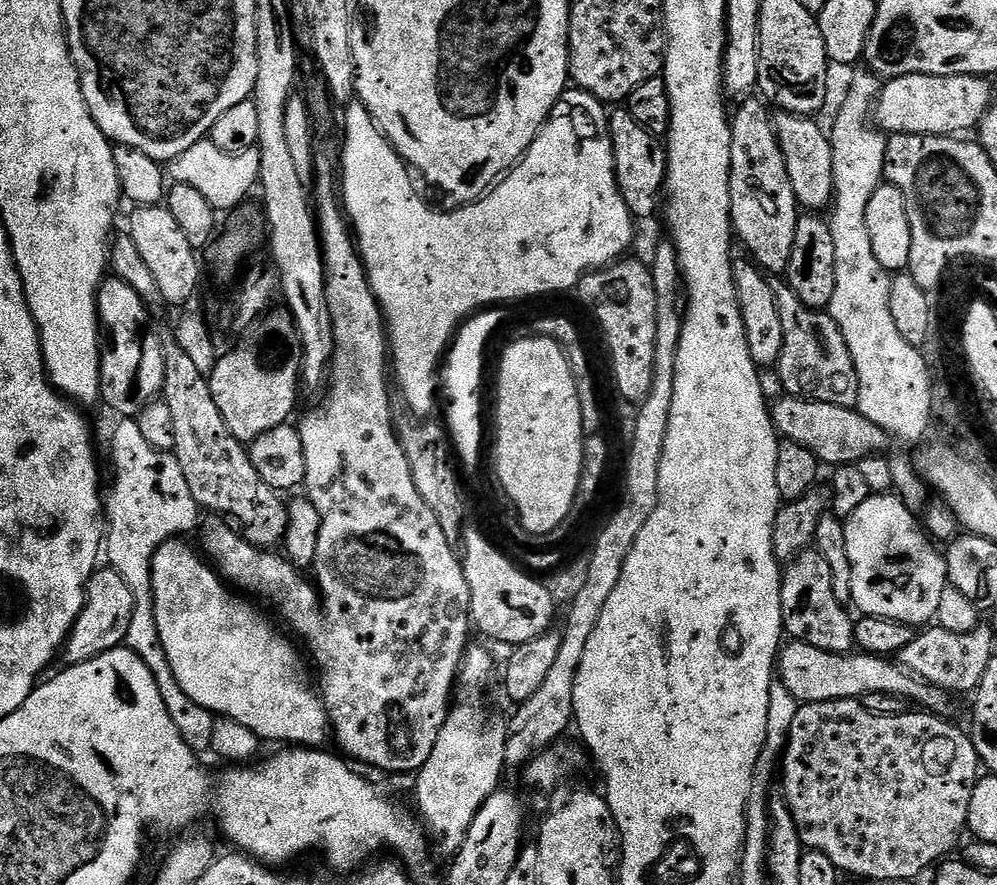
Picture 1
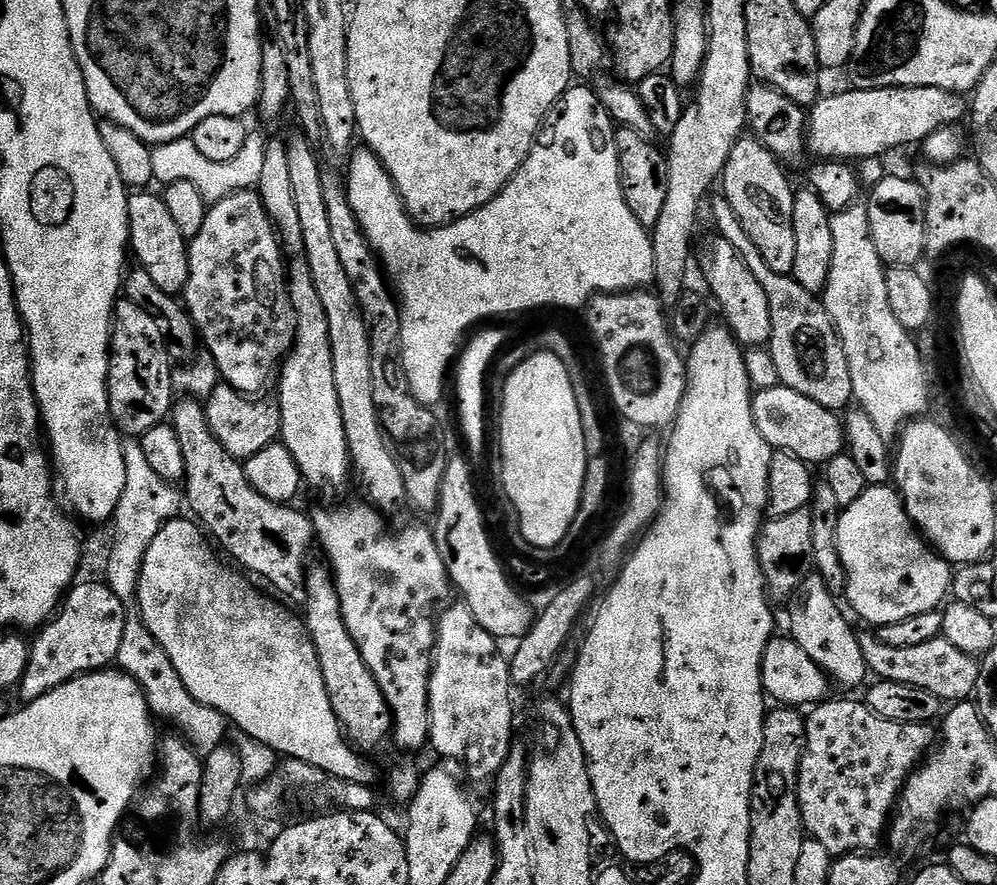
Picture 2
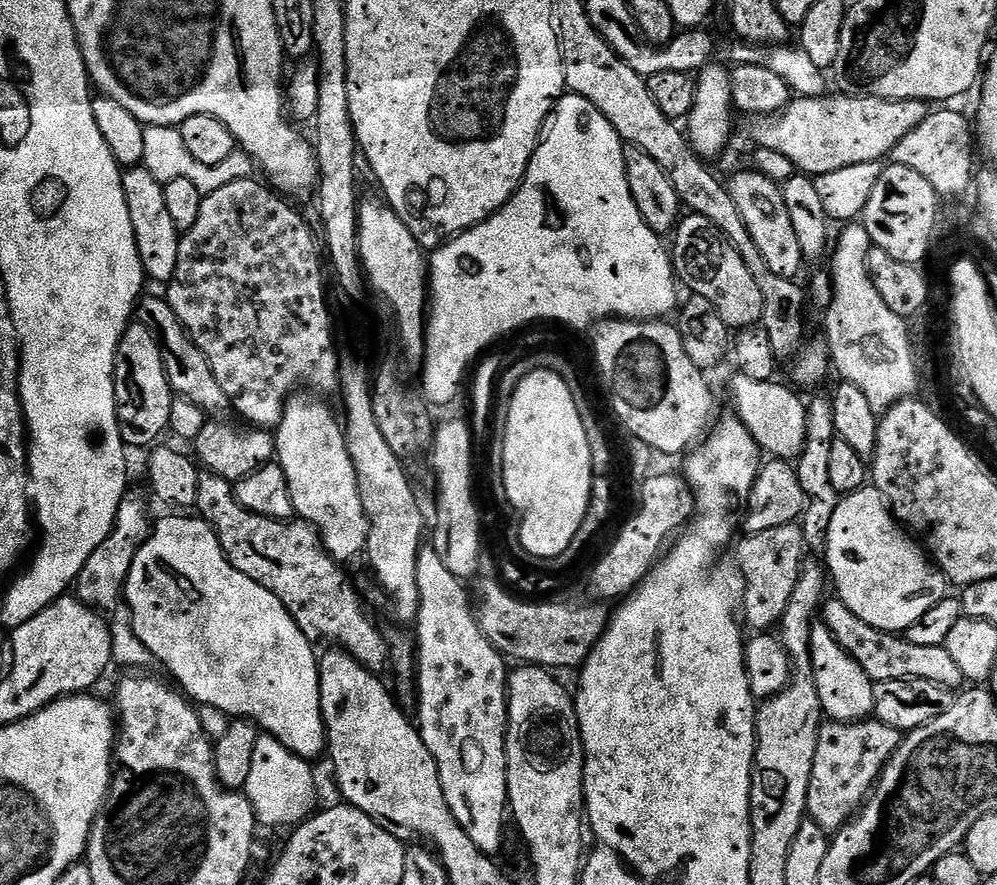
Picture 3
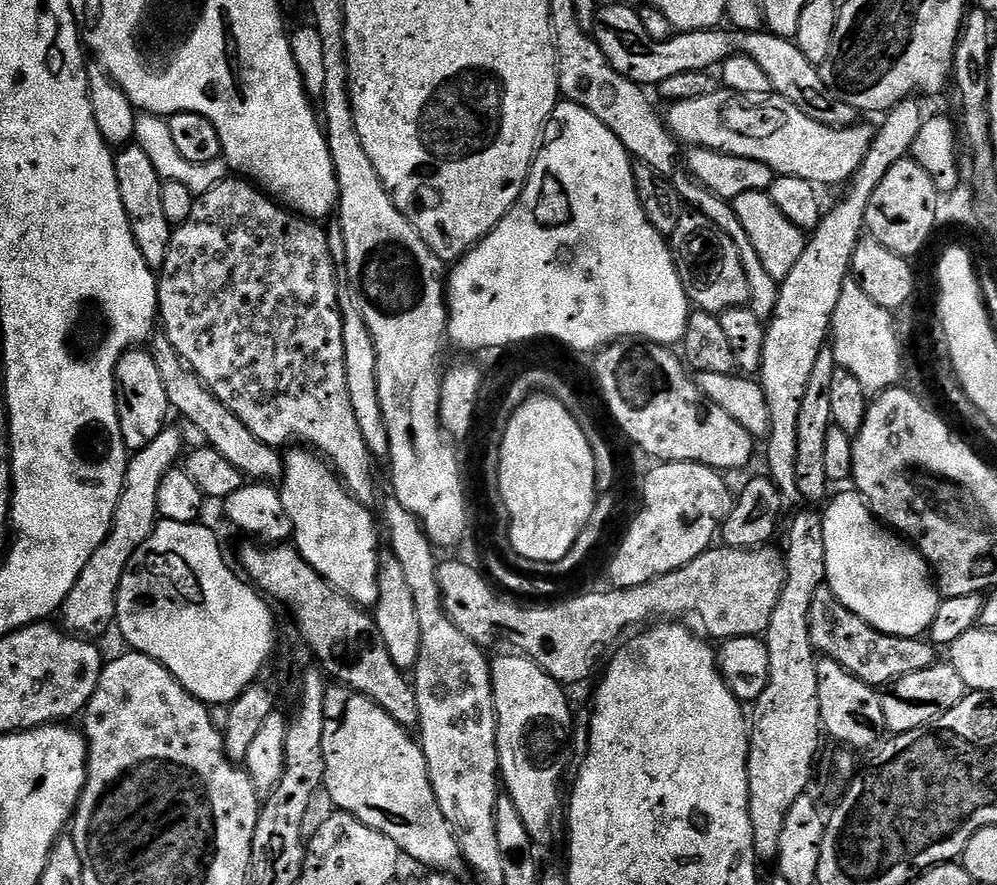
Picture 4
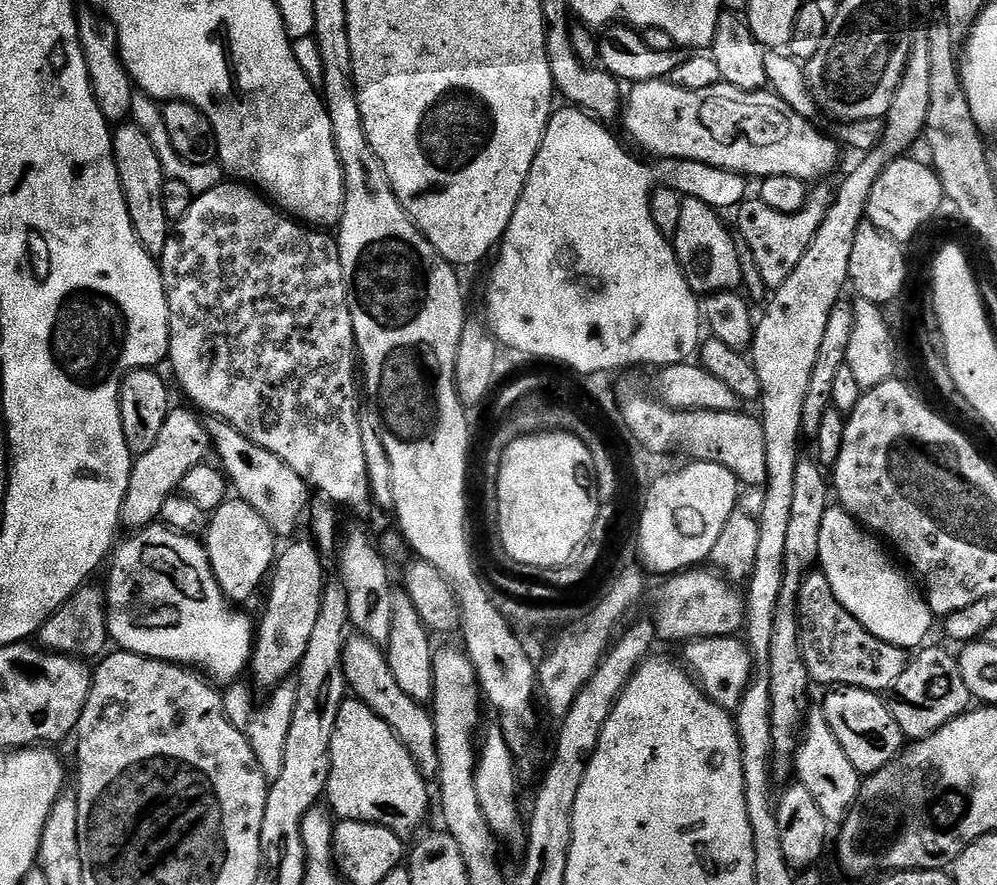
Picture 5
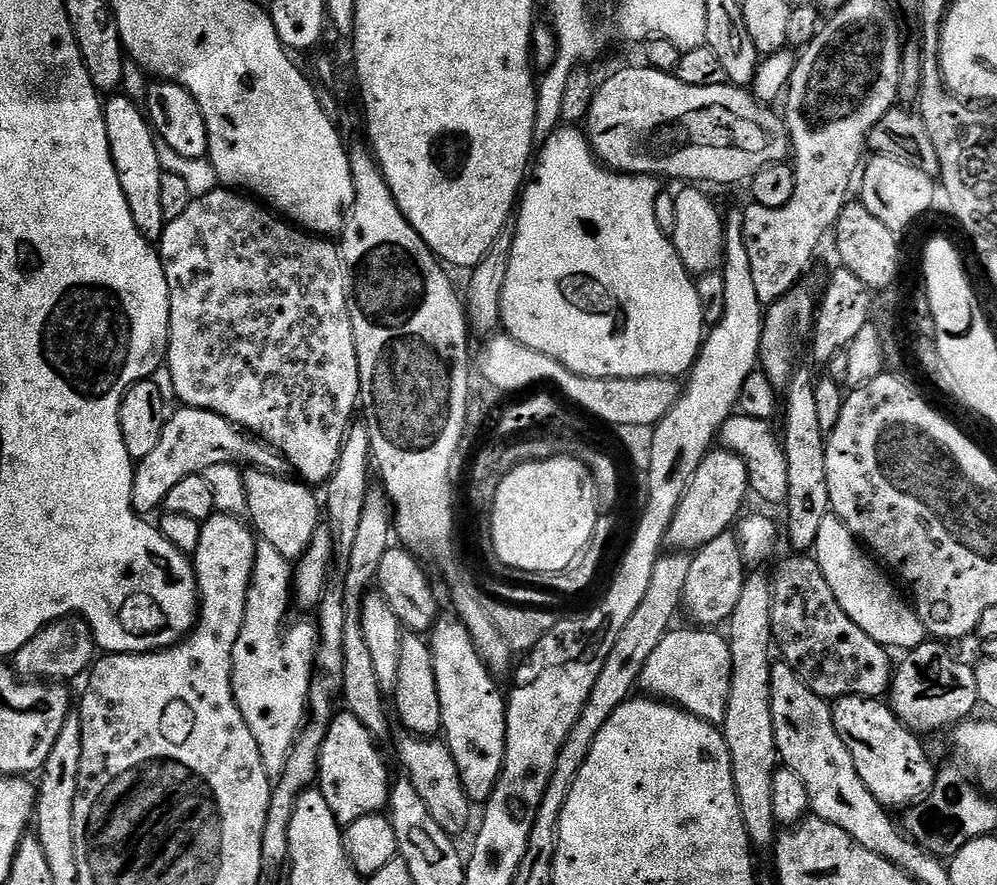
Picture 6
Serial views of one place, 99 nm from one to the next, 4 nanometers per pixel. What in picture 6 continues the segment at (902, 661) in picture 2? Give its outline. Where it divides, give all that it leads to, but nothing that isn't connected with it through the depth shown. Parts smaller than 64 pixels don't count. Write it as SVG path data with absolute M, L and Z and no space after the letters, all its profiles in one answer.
M792 554L789 560L784 560L776 568L776 573L771 573L770 583L772 585L772 609L770 610L770 618L772 619L772 638L775 647L782 655L783 663L789 664L800 675L804 685L810 690L814 690L814 694L818 694L822 699L829 702L835 702L844 696L865 696L871 700L883 697L885 693L892 687L894 660L892 662L889 649L884 645L874 642L874 638L870 638L870 634L866 634L866 630L862 630L850 618L850 614L846 614L846 610L842 610L842 606L838 606L838 598L834 598L834 590L830 590L830 582L826 582L826 574L822 574L822 566L812 554Z

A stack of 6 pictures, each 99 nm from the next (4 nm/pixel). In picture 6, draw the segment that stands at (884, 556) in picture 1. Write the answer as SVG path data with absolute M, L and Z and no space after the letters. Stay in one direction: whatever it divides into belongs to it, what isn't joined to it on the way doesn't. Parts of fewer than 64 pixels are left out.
M829 514L822 518L814 555L822 566L822 574L826 574L826 582L830 582L830 590L834 590L834 598L838 598L838 606L842 606L842 610L846 610L852 621L866 630L874 642L889 650L911 650L925 642L924 624L918 618L915 607L896 593L895 586L887 580L889 577L881 571L877 561L837 516Z

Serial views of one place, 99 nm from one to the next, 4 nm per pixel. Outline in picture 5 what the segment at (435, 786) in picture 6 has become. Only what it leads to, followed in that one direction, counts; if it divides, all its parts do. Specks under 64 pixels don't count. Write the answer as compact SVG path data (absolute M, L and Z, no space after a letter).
M349 635L344 645L344 676L348 679L351 695L370 706L370 710L374 710L374 714L378 714L378 718L398 734L398 742L410 750L410 758L414 758L421 774L426 778L435 777L439 773L438 734L434 730L432 713L398 686L388 665L387 651L370 638Z

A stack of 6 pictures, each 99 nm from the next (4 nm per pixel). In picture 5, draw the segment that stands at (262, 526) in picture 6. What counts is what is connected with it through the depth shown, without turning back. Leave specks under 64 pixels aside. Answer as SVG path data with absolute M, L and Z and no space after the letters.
M209 419L206 427L214 456L220 459L219 467L227 476L231 491L239 499L254 506L254 510L258 510L258 514L262 514L266 522L270 522L277 537L291 537L291 532L299 526L303 516L305 519L310 508L308 483L298 474L294 474L294 470L290 470L290 466L286 466L286 462L282 462L278 454L270 454L270 450L250 442L250 438L234 430L234 426L230 426L225 420Z

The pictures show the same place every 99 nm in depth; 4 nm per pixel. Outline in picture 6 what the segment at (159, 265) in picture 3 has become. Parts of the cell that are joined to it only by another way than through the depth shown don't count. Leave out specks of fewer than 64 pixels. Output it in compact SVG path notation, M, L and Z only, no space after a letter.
M112 94L104 104L106 138L110 142L110 154L118 182L122 182L122 194L126 194L126 206L134 214L134 226L149 242L159 241L166 223L162 214L160 187L164 167L158 162L157 135L148 123L145 109L137 101L123 94Z

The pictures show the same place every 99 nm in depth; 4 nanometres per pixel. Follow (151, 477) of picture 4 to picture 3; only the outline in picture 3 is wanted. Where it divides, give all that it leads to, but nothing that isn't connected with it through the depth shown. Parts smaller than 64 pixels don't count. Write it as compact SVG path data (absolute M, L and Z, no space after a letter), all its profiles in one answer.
M129 490L119 497L114 508L114 519L110 525L108 537L101 539L96 545L94 554L86 558L86 566L76 575L74 595L83 604L108 614L116 605L124 600L124 587L130 574L130 566L134 566L134 558L138 550L147 542L150 535L150 520L148 524L148 504L144 496L135 490Z

